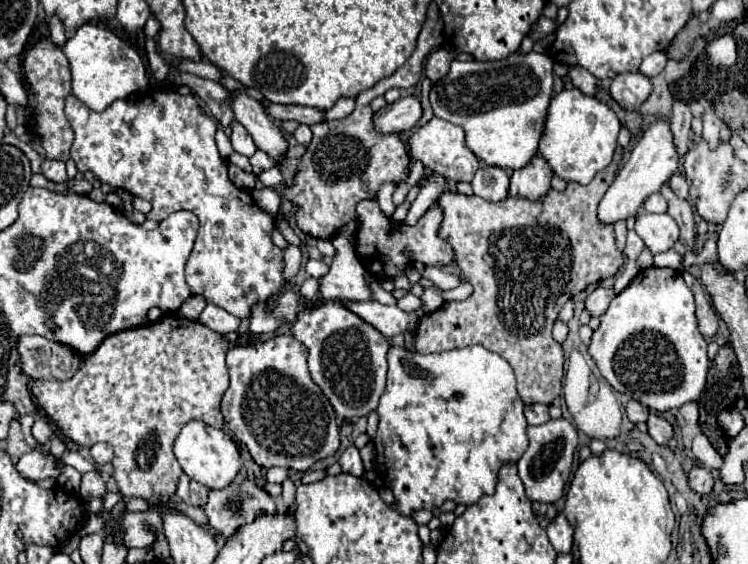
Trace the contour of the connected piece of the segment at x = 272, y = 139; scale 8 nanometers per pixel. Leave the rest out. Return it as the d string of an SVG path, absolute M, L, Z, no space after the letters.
M239 92L233 96L233 112L235 120L241 122L247 128L247 132L253 136L255 146L259 150L267 152L275 162L285 160L289 144L281 128L267 116L267 112L257 100Z

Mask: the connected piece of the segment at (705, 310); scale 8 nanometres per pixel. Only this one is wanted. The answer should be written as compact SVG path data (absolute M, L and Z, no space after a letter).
M689 272L682 274L687 282L687 286L693 290L693 296L695 296L695 306L697 306L697 322L699 322L699 330L705 338L711 338L715 332L717 332L717 326L719 326L719 320L717 320L717 314L715 310L711 308L707 296L705 296L705 290L703 290L703 284Z

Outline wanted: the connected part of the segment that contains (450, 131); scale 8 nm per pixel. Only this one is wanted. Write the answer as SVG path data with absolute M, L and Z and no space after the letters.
M433 116L425 126L419 126L413 130L411 138L407 140L409 152L413 160L421 160L425 168L429 168L435 174L441 174L443 178L449 178L453 182L471 182L477 168L479 158L465 146L465 134L461 126L455 126L447 120L441 120Z

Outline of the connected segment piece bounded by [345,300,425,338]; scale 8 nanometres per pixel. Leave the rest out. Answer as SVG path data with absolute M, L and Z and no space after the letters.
M375 300L345 302L345 304L349 310L359 314L365 322L375 326L385 338L391 338L391 336L407 332L407 330L415 330L419 318L425 314L421 308L417 308L413 312L403 312L397 306L385 306Z

